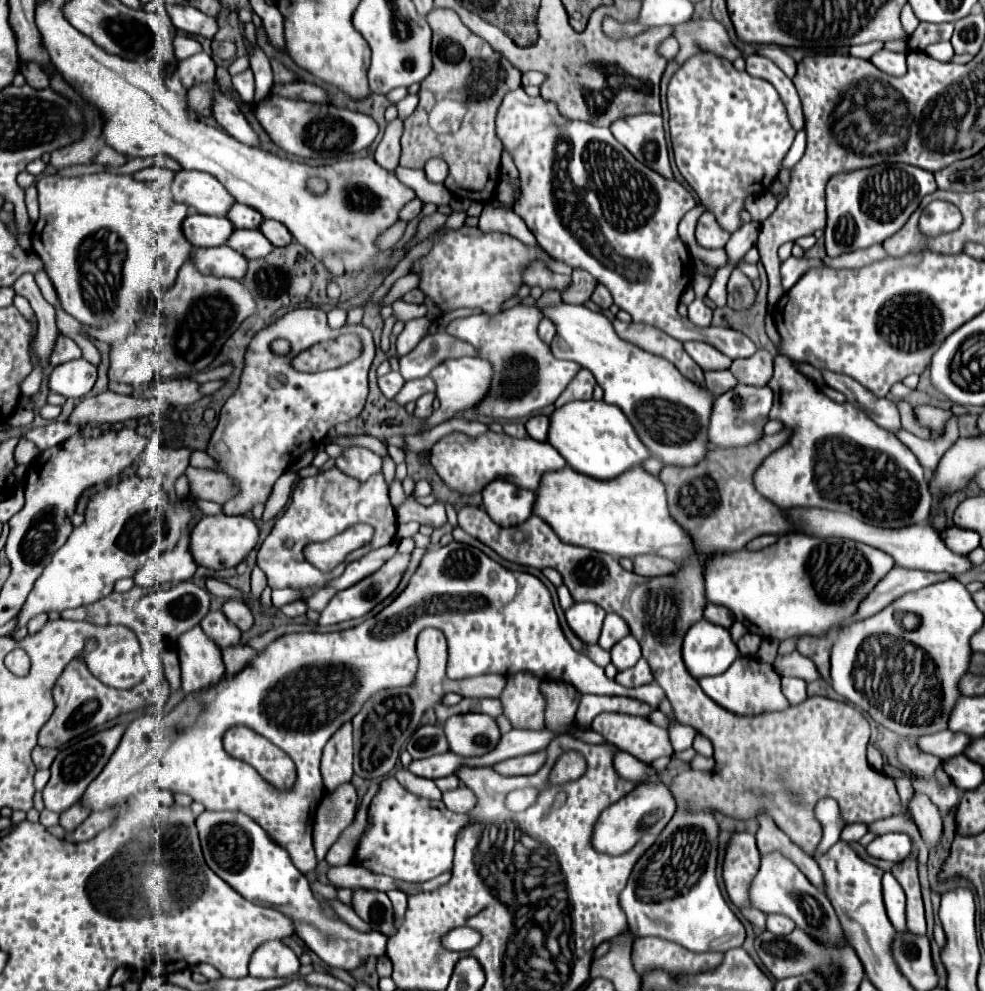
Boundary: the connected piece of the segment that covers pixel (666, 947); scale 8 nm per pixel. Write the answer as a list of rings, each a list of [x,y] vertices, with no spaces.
[[[639,937],[633,949],[633,967],[641,973],[641,967],[647,969],[663,967],[673,975],[679,973],[697,973],[713,969],[721,963],[721,953],[693,953],[677,943],[669,943],[659,937]]]

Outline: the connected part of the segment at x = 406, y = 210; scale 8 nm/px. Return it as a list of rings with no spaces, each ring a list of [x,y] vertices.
[[[413,199],[411,203],[407,203],[407,205],[401,209],[399,219],[401,219],[401,221],[411,221],[411,219],[417,217],[417,213],[419,213],[421,209],[423,209],[423,203],[421,203],[419,199]]]

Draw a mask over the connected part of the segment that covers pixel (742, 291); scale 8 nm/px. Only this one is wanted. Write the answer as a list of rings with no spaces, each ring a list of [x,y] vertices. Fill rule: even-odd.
[[[733,269],[731,277],[729,277],[729,307],[731,309],[747,309],[753,301],[755,301],[755,289],[751,285],[751,281],[747,279],[745,273],[741,273],[739,269]]]

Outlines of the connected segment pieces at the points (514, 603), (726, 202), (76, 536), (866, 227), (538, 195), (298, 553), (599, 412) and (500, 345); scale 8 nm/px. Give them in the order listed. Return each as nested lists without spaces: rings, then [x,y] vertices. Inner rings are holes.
[[[453,541],[453,543],[445,545],[445,547],[429,549],[429,551],[423,555],[423,559],[421,559],[417,571],[413,573],[409,585],[407,585],[407,587],[395,597],[395,601],[393,601],[391,605],[387,605],[387,607],[385,607],[381,613],[377,613],[375,617],[365,619],[361,625],[357,625],[357,627],[353,627],[353,629],[339,631],[339,633],[323,633],[323,635],[321,635],[321,633],[293,633],[293,635],[283,635],[283,637],[279,637],[277,641],[273,641],[265,651],[259,651],[259,655],[253,659],[253,663],[251,663],[249,667],[245,667],[245,669],[239,671],[237,675],[231,675],[231,677],[221,679],[221,681],[217,683],[217,687],[209,687],[209,689],[205,689],[205,691],[185,695],[185,699],[183,699],[183,701],[181,701],[171,713],[167,713],[165,717],[159,717],[159,715],[145,715],[145,717],[135,719],[135,721],[125,729],[119,747],[117,747],[115,753],[111,755],[111,759],[109,759],[109,763],[105,765],[105,769],[103,769],[103,771],[97,775],[97,779],[87,787],[87,791],[85,791],[85,795],[83,795],[81,801],[83,801],[85,805],[89,805],[91,811],[103,811],[105,807],[117,805],[117,803],[121,803],[121,801],[125,801],[127,797],[133,795],[133,793],[131,793],[131,779],[133,779],[133,781],[141,781],[141,783],[149,783],[149,775],[151,775],[151,777],[153,777],[153,783],[155,783],[159,789],[169,789],[169,791],[173,791],[173,793],[187,793],[187,795],[193,797],[193,801],[203,803],[207,811],[243,811],[243,813],[247,813],[251,819],[255,819],[255,821],[267,831],[267,835],[269,835],[277,845],[281,845],[281,847],[289,853],[293,865],[299,867],[301,873],[309,873],[309,871],[313,871],[313,867],[317,865],[317,861],[315,861],[315,851],[313,851],[313,824],[311,823],[313,823],[315,807],[319,805],[319,801],[321,801],[321,797],[323,797],[323,781],[321,781],[321,773],[319,773],[321,751],[323,751],[325,743],[331,739],[331,735],[333,735],[343,723],[351,721],[351,719],[359,713],[359,709],[363,707],[363,703],[365,703],[373,693],[377,693],[377,691],[381,691],[381,689],[407,687],[407,685],[411,685],[411,679],[415,679],[415,673],[417,673],[415,639],[417,639],[417,635],[419,635],[425,627],[441,629],[441,631],[445,633],[445,637],[447,637],[447,643],[449,643],[447,677],[449,677],[449,679],[465,679],[465,677],[487,675],[487,673],[515,675],[515,673],[519,673],[519,671],[529,671],[531,675],[535,675],[535,677],[539,677],[539,679],[543,679],[543,681],[561,681],[561,679],[563,679],[563,681],[575,685],[581,693],[633,697],[633,699],[637,699],[637,701],[643,701],[643,703],[651,705],[653,709],[657,709],[657,707],[661,705],[661,701],[665,699],[665,691],[663,691],[657,683],[641,685],[641,687],[637,687],[637,689],[627,689],[627,687],[619,685],[617,681],[607,679],[605,671],[603,671],[599,665],[595,665],[587,655],[577,653],[577,651],[569,645],[569,641],[565,639],[565,635],[563,635],[563,631],[561,631],[561,627],[559,627],[559,619],[557,619],[557,613],[555,613],[555,607],[553,607],[553,601],[551,601],[551,595],[549,595],[547,587],[545,587],[537,577],[533,577],[533,575],[529,575],[529,573],[523,573],[523,571],[511,571],[511,569],[505,569],[505,567],[499,565],[497,561],[489,559],[483,551],[479,551],[479,549],[471,547],[471,545],[465,545],[465,543],[457,543],[457,541]],[[235,725],[251,727],[253,731],[257,731],[257,733],[261,733],[263,737],[271,739],[271,743],[275,743],[275,745],[277,745],[279,749],[283,749],[287,755],[291,755],[293,763],[297,765],[297,781],[293,783],[291,789],[277,789],[277,787],[269,785],[269,783],[267,783],[267,781],[265,781],[265,779],[263,779],[263,777],[261,777],[251,765],[238,759],[233,759],[233,757],[227,755],[227,751],[223,749],[223,735],[225,735],[227,729],[231,729],[231,727],[235,727]]]
[[[697,53],[673,75],[667,89],[675,163],[701,203],[729,233],[741,227],[739,211],[749,195],[765,193],[775,181],[795,129],[769,81],[737,71],[727,59]]]
[[[125,477],[117,485],[93,493],[87,501],[85,521],[71,531],[67,543],[53,555],[51,563],[35,581],[17,627],[27,625],[41,611],[65,611],[109,595],[117,579],[133,577],[147,559],[173,549],[191,519],[193,507],[171,503],[167,493],[161,491],[161,485],[151,477]]]
[[[875,165],[871,169],[857,169],[851,173],[837,173],[827,183],[827,227],[825,247],[829,257],[847,251],[865,249],[883,243],[897,233],[911,213],[919,207],[927,193],[937,189],[933,173],[913,165]]]
[[[517,89],[517,91],[511,91],[509,95],[505,95],[505,99],[503,99],[503,103],[501,103],[499,111],[497,111],[495,127],[497,127],[497,137],[499,137],[501,143],[503,143],[503,149],[513,157],[513,163],[515,163],[515,167],[519,169],[521,195],[519,195],[519,199],[513,203],[513,211],[525,221],[525,225],[529,227],[529,231],[535,235],[537,243],[539,243],[551,257],[561,259],[561,261],[565,261],[565,263],[571,265],[571,267],[581,267],[581,269],[589,271],[599,283],[603,283],[603,285],[611,291],[611,295],[613,295],[613,299],[615,299],[615,305],[617,305],[619,309],[627,311],[627,313],[633,317],[635,323],[653,325],[653,327],[661,329],[663,333],[667,333],[669,337],[673,337],[673,339],[677,339],[677,341],[703,341],[703,343],[709,343],[709,345],[713,345],[715,349],[719,349],[721,353],[725,353],[729,359],[751,357],[751,355],[757,351],[755,343],[753,343],[747,335],[743,335],[741,331],[735,331],[735,329],[729,329],[729,327],[695,327],[695,325],[691,325],[689,319],[683,319],[678,313],[677,308],[680,303],[680,297],[689,285],[689,281],[691,281],[691,267],[693,267],[691,257],[689,257],[689,251],[687,251],[687,247],[683,245],[683,241],[681,241],[679,235],[677,235],[677,225],[679,225],[681,217],[683,217],[689,209],[695,207],[693,195],[691,195],[683,185],[679,185],[675,179],[665,179],[665,177],[661,177],[657,171],[653,171],[653,169],[649,169],[647,165],[639,163],[639,161],[637,161],[637,159],[611,135],[609,129],[605,129],[605,127],[595,127],[595,125],[591,125],[591,123],[587,123],[587,121],[571,121],[571,119],[567,119],[567,117],[563,117],[563,115],[559,113],[559,109],[557,109],[557,105],[555,105],[553,101],[547,101],[547,103],[545,103],[543,97],[529,97],[523,89]]]
[[[331,467],[315,477],[305,477],[295,485],[295,499],[291,495],[291,505],[281,515],[281,519],[275,521],[275,527],[271,529],[269,537],[263,541],[261,549],[257,551],[257,567],[265,573],[267,585],[271,589],[295,589],[301,593],[301,599],[307,599],[315,591],[325,587],[327,581],[337,579],[343,573],[347,563],[363,557],[371,549],[379,549],[383,545],[391,543],[395,539],[395,531],[397,531],[395,509],[389,501],[389,489],[387,489],[383,475],[371,477],[369,481],[361,483],[361,481],[347,477],[337,467]],[[357,523],[367,523],[375,529],[371,543],[349,553],[347,561],[341,563],[339,567],[335,567],[331,573],[323,573],[323,571],[315,569],[303,557],[305,545],[309,545],[313,541],[327,541]]]
[[[571,401],[555,409],[549,417],[549,435],[547,441],[563,453],[567,465],[583,475],[595,479],[615,479],[627,469],[641,465],[649,453],[647,447],[639,441],[635,429],[623,415],[623,411],[605,401]]]
[[[517,305],[495,317],[487,315],[469,315],[455,319],[447,325],[447,333],[459,337],[479,349],[483,359],[489,359],[493,365],[493,385],[477,411],[495,419],[519,419],[529,417],[533,411],[553,405],[555,399],[563,393],[575,373],[581,369],[577,363],[559,361],[551,355],[547,343],[537,335],[537,325],[543,319],[543,313],[537,307]]]

